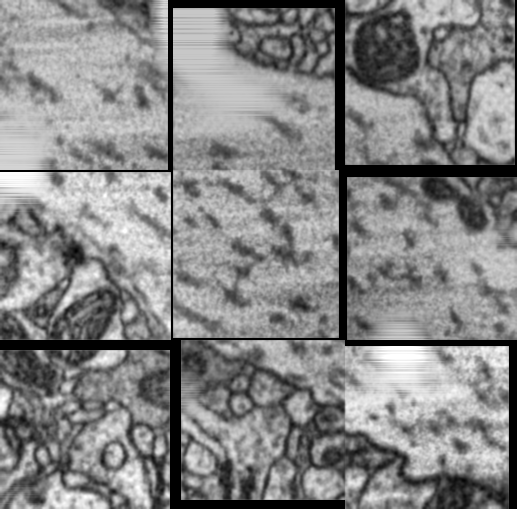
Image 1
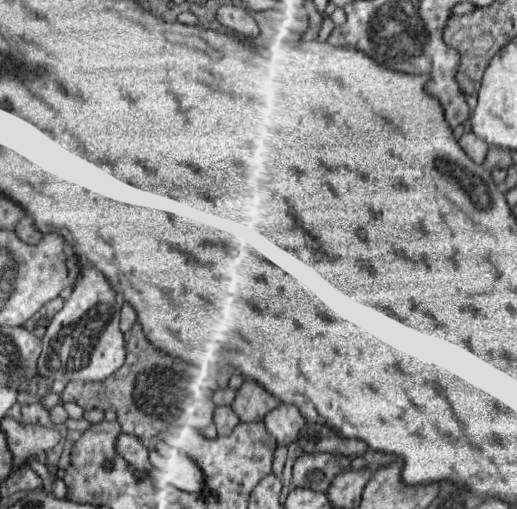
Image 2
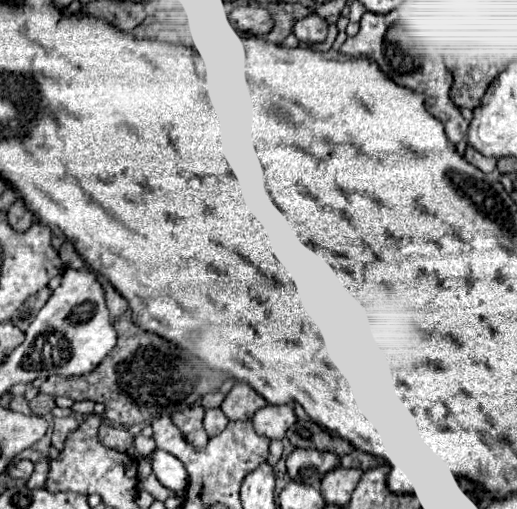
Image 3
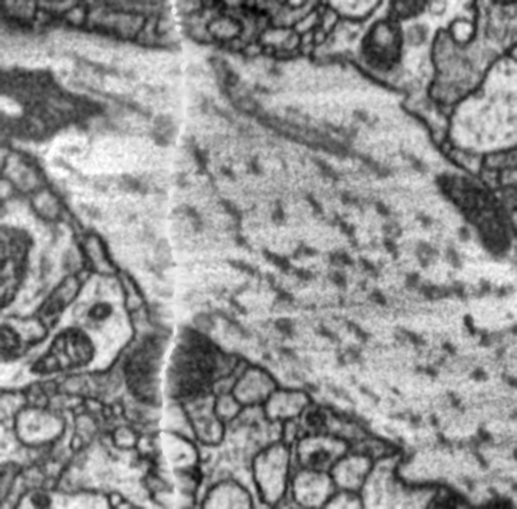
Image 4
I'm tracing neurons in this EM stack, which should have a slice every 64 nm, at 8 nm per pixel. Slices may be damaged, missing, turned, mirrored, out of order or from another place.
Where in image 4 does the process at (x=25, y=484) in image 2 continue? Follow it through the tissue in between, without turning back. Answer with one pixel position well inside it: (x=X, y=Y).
(x=52, y=469)

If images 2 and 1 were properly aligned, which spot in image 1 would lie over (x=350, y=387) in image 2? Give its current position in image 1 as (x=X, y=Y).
(x=347, y=388)

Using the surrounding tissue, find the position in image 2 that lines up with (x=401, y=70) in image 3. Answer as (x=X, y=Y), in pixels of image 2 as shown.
(x=393, y=54)

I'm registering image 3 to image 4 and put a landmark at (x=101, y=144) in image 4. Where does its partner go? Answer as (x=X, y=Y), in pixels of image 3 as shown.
(x=84, y=144)

